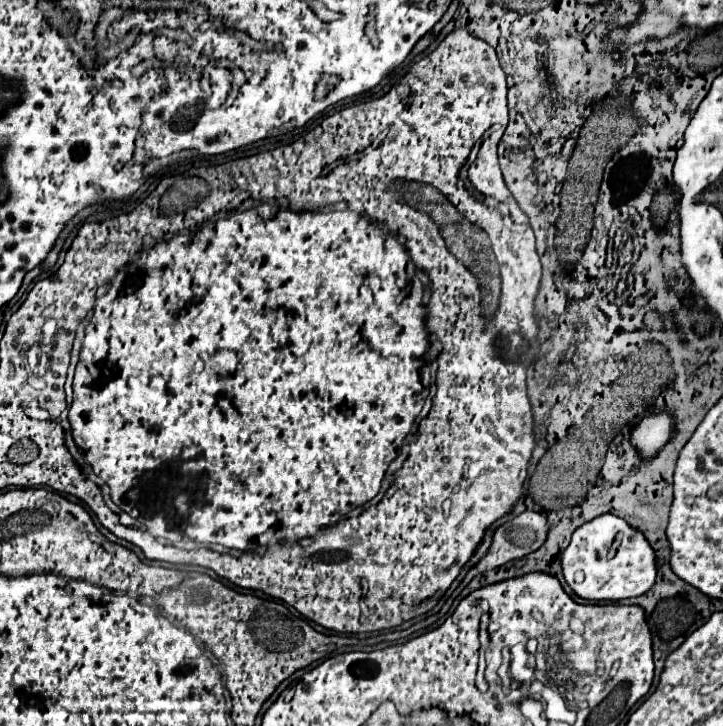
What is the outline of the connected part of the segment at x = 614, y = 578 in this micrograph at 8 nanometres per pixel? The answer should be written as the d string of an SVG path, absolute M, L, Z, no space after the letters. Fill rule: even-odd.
M614 514L598 516L598 520L580 526L572 534L570 546L562 552L560 564L564 580L574 590L574 594L594 602L618 602L624 598L636 598L648 592L656 580L652 548L648 548L648 542L644 542L640 532L628 528L628 524Z

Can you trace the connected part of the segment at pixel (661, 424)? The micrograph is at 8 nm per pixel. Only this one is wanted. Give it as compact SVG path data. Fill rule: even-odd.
M664 412L658 416L646 416L634 430L632 430L632 444L644 456L650 460L656 456L656 452L670 440L672 436L672 418Z

